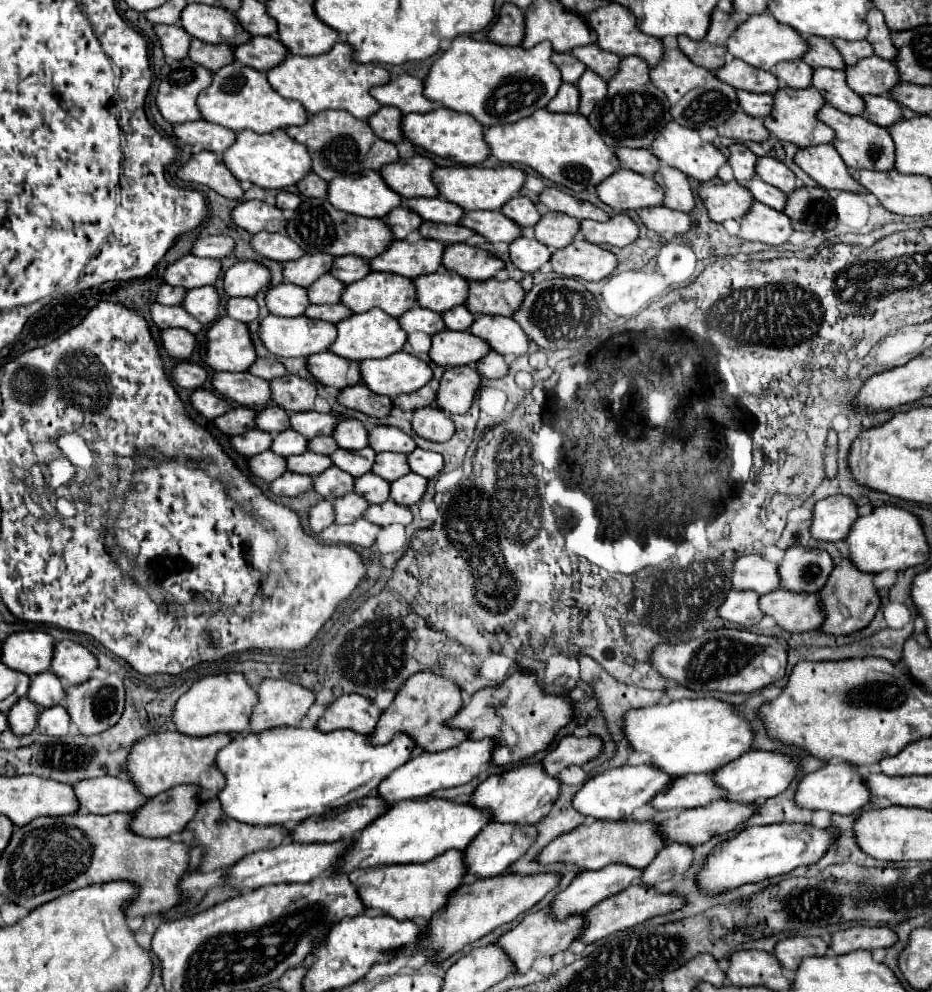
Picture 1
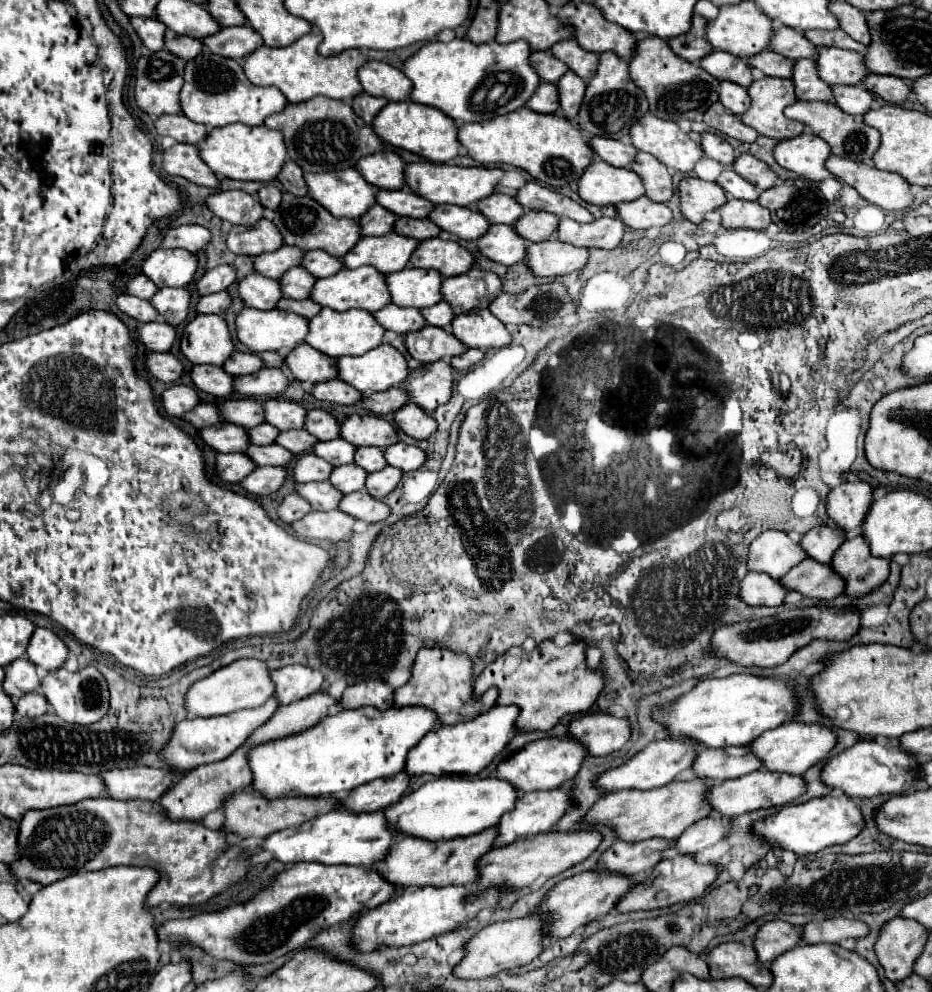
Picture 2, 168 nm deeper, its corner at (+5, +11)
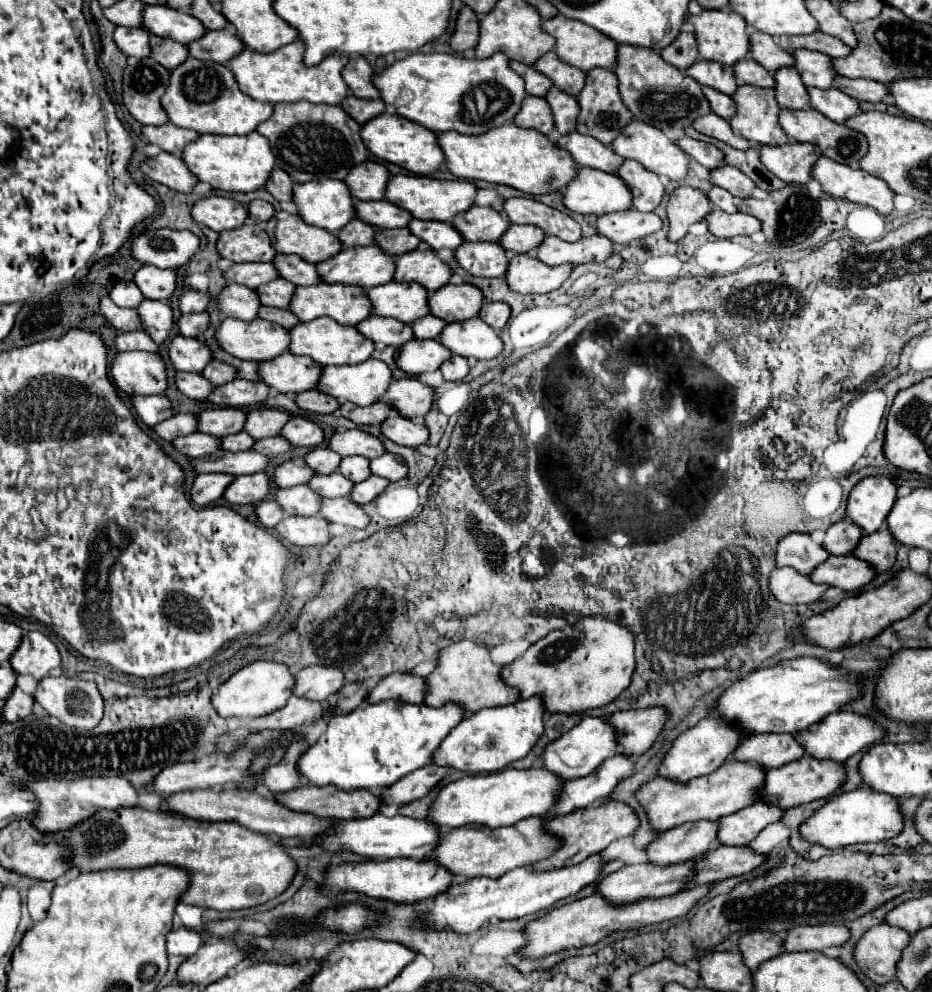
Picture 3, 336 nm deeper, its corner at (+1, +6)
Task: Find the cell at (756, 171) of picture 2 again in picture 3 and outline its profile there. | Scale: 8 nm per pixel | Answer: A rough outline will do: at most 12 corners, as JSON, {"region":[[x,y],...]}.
{"region":[[731,165],[711,171],[711,183],[749,197],[755,183]]}

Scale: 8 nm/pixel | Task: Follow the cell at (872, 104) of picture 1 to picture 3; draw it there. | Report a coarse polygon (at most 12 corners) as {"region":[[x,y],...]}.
{"region":[[809,87],[811,107],[835,123],[859,113],[859,103],[835,87]]}

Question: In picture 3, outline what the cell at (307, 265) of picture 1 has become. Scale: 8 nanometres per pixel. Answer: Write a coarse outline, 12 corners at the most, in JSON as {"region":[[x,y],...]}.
{"region":[[239,263],[223,271],[227,281],[257,289],[277,279],[271,263]]}

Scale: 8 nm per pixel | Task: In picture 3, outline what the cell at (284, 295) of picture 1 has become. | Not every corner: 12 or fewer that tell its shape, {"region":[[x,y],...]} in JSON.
{"region":[[227,283],[217,295],[225,317],[253,321],[261,307],[257,293]]}

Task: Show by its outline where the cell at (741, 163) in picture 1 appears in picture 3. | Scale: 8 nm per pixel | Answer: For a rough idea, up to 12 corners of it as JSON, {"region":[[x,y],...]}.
{"region":[[691,137],[675,141],[707,169],[723,165],[723,153]]}

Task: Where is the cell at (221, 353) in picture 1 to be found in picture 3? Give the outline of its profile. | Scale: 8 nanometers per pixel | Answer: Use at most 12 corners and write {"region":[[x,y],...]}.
{"region":[[173,337],[169,361],[175,371],[201,373],[211,363],[205,343]]}

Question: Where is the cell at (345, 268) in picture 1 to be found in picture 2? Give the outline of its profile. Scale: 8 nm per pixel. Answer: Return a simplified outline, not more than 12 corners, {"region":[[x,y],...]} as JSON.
{"region":[[321,250],[305,254],[305,266],[315,278],[343,270],[341,258]]}

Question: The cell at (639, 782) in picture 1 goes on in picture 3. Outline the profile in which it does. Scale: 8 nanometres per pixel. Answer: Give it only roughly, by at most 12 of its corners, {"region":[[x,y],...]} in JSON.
{"region":[[721,715],[681,733],[659,777],[719,769],[747,735]]}

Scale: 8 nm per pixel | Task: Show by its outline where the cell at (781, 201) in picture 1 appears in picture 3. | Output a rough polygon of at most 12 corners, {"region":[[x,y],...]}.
{"region":[[713,187],[709,197],[713,209],[737,211],[737,199],[725,189]]}

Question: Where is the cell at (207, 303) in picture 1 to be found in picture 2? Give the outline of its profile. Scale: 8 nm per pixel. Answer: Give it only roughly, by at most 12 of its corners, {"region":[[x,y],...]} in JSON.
{"region":[[161,288],[151,304],[173,326],[191,310],[189,288]]}

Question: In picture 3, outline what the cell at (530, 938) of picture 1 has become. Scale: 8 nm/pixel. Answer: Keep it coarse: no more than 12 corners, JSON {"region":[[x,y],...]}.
{"region":[[695,861],[627,865],[599,893],[615,903],[675,895]]}

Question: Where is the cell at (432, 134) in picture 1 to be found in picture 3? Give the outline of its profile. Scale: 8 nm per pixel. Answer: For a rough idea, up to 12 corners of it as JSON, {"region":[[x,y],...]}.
{"region":[[383,113],[361,127],[377,159],[415,175],[443,163],[437,135]]}

